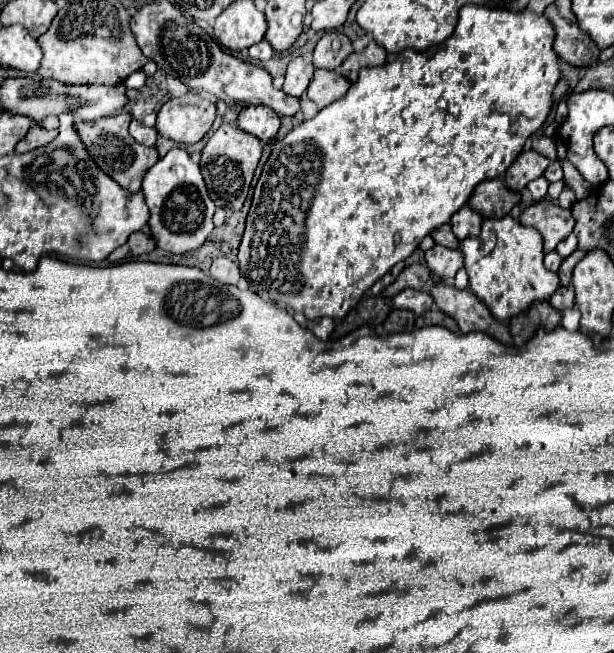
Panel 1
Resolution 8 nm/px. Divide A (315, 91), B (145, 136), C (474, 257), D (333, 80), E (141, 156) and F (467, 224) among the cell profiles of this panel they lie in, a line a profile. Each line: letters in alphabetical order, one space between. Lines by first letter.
A D
B
C
E
F

